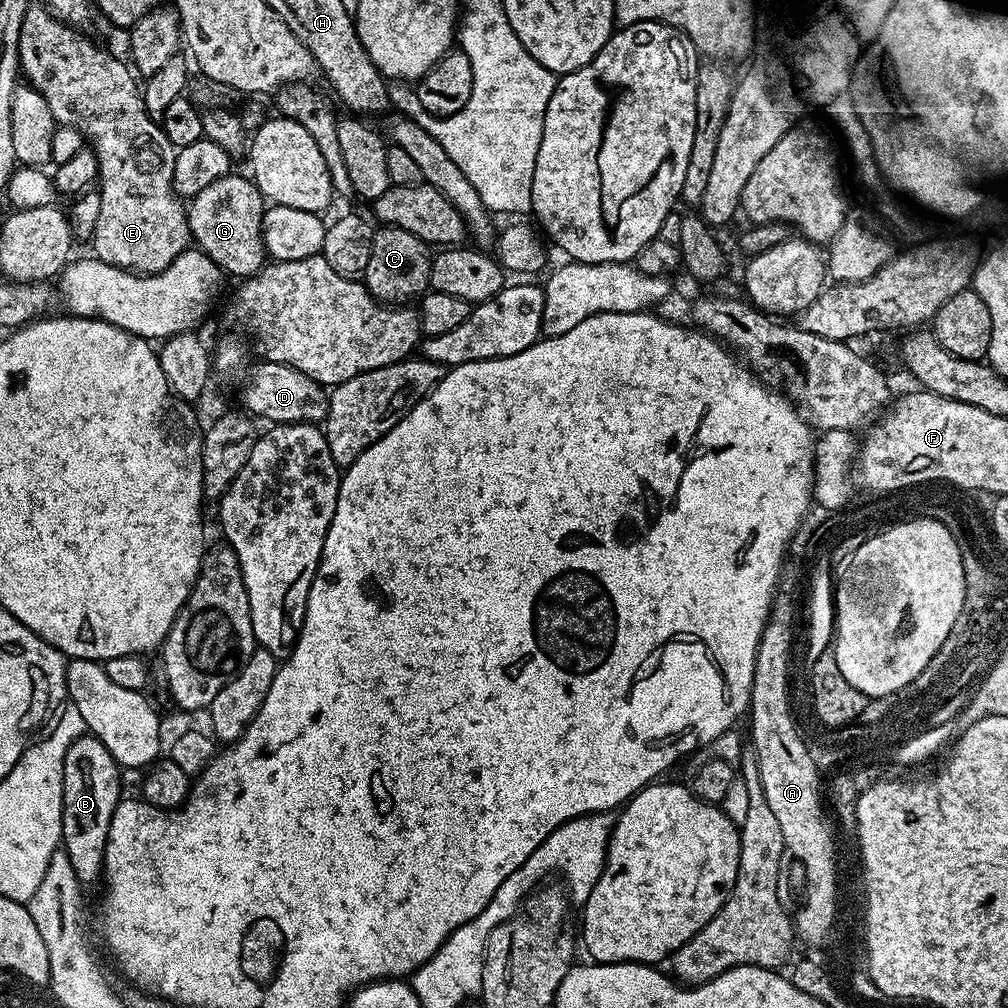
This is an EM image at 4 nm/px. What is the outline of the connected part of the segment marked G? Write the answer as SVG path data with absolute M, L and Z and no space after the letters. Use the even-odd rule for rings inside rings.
M230 172L191 197L187 209L188 230L200 251L229 276L247 278L256 275L266 262L261 224L266 199L249 177Z

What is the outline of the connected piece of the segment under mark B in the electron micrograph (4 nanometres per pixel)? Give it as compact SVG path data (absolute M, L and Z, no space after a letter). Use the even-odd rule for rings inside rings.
M91 734L79 736L64 759L64 789L62 790L62 850L74 866L81 885L88 886L101 879L104 871L104 851L110 834L114 810L122 799L120 793L122 768L110 750Z

